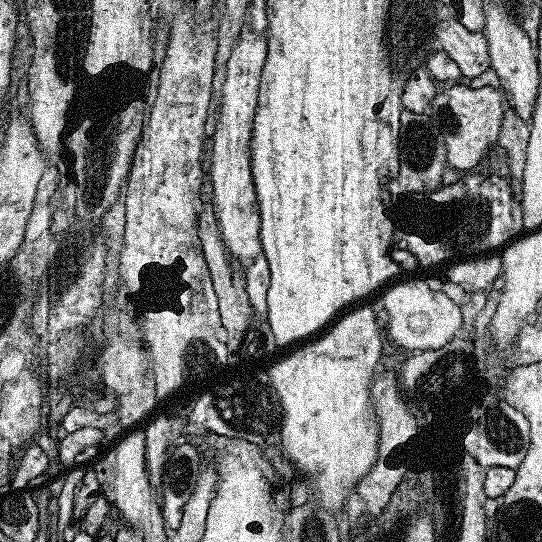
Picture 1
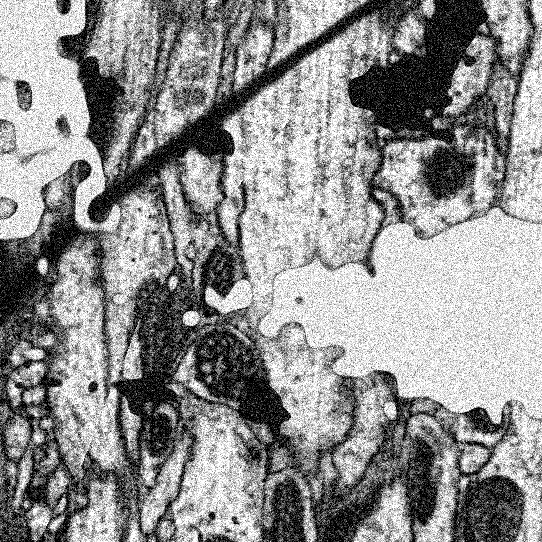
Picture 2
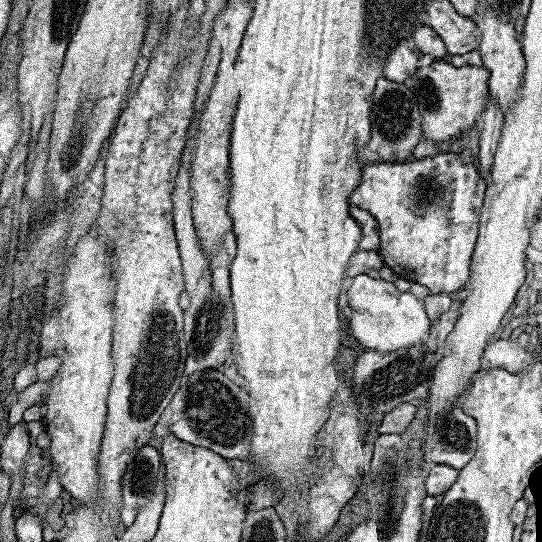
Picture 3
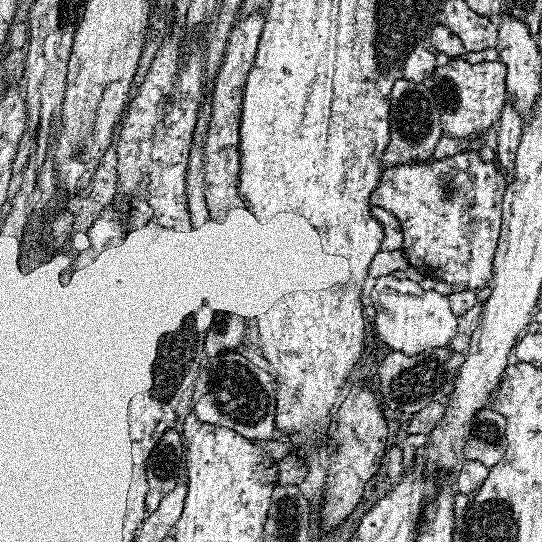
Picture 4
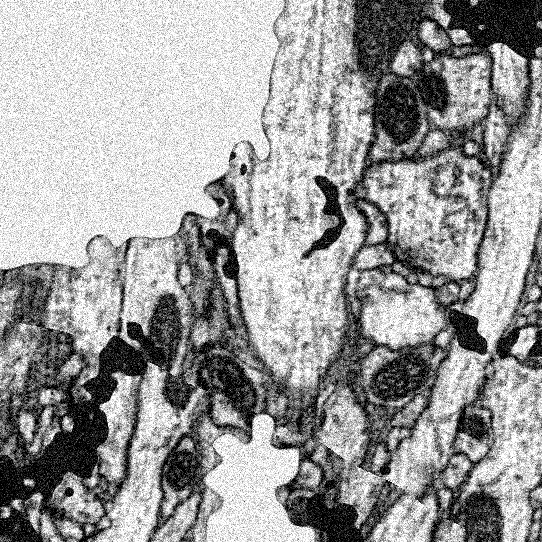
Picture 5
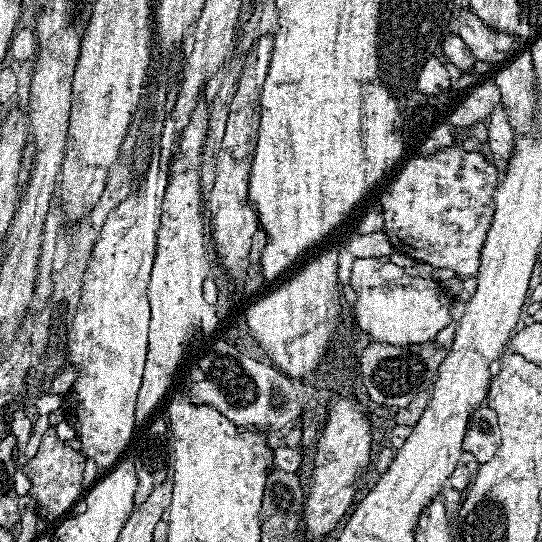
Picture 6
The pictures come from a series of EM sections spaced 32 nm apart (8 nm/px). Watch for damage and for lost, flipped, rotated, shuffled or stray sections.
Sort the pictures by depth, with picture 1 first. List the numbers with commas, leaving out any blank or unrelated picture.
1, 2, 3, 4, 5, 6

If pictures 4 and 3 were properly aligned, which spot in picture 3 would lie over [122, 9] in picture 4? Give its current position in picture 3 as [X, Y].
[116, 25]

